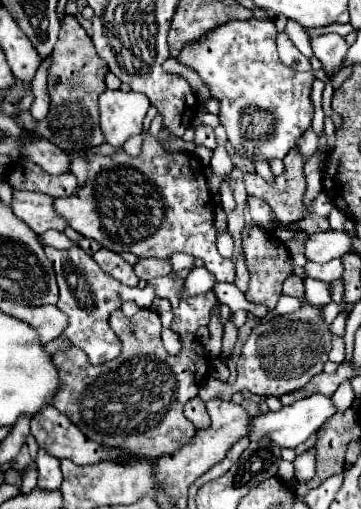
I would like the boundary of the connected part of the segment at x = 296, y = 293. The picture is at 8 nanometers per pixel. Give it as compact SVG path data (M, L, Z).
M293 274L293 276L289 276L287 280L283 283L283 294L288 296L293 296L297 298L304 297L304 280L301 276L297 276L297 274Z

